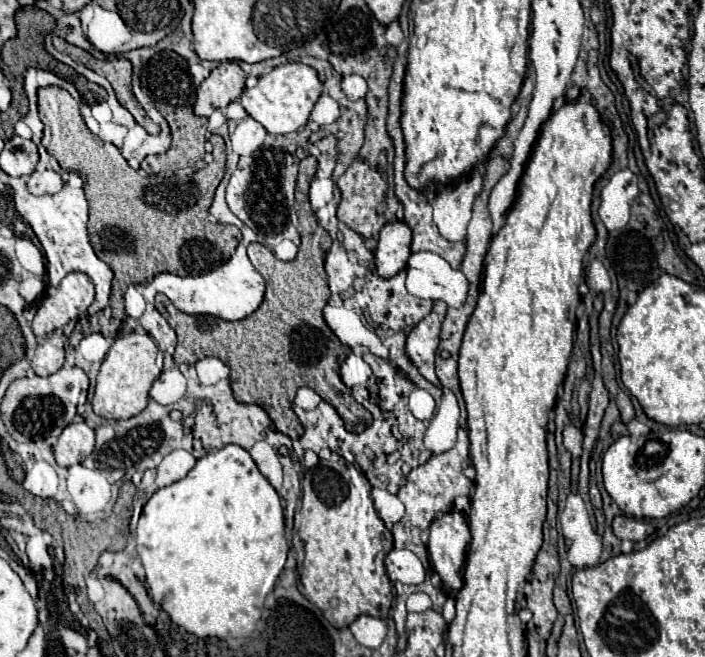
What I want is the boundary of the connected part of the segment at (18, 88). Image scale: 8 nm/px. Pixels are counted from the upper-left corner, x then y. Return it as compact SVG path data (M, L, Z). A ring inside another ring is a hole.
M32 5L32 7L22 7L22 9L16 13L16 25L18 25L18 37L6 41L6 45L4 45L4 49L2 49L2 63L4 63L4 65L2 65L2 71L4 71L4 77L6 77L8 83L10 83L10 89L12 89L12 105L10 105L8 113L10 113L14 119L20 119L20 117L24 117L24 115L28 113L28 101L26 101L24 87L22 87L26 69L30 69L30 67L50 69L52 73L58 73L62 79L72 81L72 83L74 83L74 77L76 77L76 81L78 81L78 73L76 73L74 69L66 67L64 63L56 61L56 59L44 49L44 35L50 33L50 31L54 29L54 25L56 25L56 19L54 19L50 13L46 13L46 11L42 11L42 9L34 7L34 5Z

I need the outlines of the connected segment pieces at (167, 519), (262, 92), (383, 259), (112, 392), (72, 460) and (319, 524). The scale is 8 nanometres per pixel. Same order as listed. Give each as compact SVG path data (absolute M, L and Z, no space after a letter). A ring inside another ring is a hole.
M226 445L224 449L218 449L216 453L204 455L204 459L198 459L194 469L184 479L158 489L142 509L138 529L136 529L136 545L138 545L138 555L142 559L142 565L144 565L145 584L150 597L170 615L170 619L178 627L184 627L188 633L192 633L196 637L216 637L216 639L226 639L226 635L248 637L256 629L256 623L262 615L264 599L274 589L274 583L276 583L280 571L284 569L286 555L288 555L288 543L284 537L284 509L280 503L280 497L274 491L274 487L266 481L266 477L262 477L262 473L254 465L250 453L238 445Z
M286 63L274 67L268 75L258 79L258 85L252 89L244 89L240 103L246 113L256 119L268 133L286 135L298 131L308 123L310 111L322 93L322 83L318 73L304 63Z
M402 221L386 223L380 231L380 239L374 251L374 265L382 277L392 277L406 267L410 257L410 229Z
M126 333L114 341L106 353L96 377L96 391L92 399L94 413L104 419L130 419L138 415L150 401L150 387L162 371L158 363L158 347L146 333Z
M84 421L70 423L58 437L54 445L56 463L60 467L70 467L86 459L94 451L94 429Z
M332 453L330 459L320 459L314 469L306 469L302 481L301 508L296 512L292 541L303 541L304 562L300 566L300 593L314 603L336 629L348 627L360 615L386 619L392 605L392 581L384 569L384 557L392 549L392 533L378 517L372 505L372 485L352 463Z

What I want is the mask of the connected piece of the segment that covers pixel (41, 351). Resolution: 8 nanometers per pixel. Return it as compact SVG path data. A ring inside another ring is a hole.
M54 331L44 341L40 341L40 345L34 353L34 359L32 359L32 369L36 375L40 375L40 377L52 375L62 367L64 341L66 341L66 337L60 331Z

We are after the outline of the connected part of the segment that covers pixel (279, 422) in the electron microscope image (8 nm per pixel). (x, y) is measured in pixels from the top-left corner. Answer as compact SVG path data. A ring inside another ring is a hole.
M306 157L300 161L296 185L296 213L300 221L298 230L301 243L296 259L280 261L270 249L260 243L252 243L248 247L248 257L252 265L262 273L266 281L260 309L240 321L224 321L212 315L210 321L194 321L194 315L178 311L166 295L156 295L156 309L162 313L162 317L166 317L166 321L178 335L174 363L194 365L198 359L204 357L218 357L220 361L228 363L230 379L238 379L230 380L235 399L242 403L262 405L262 409L270 413L276 429L292 439L298 439L304 434L304 428L292 409L298 387L312 387L324 401L328 401L340 413L344 427L350 433L362 433L372 423L370 411L366 411L350 395L350 389L346 389L346 385L342 385L340 381L340 359L346 357L346 349L342 347L338 337L334 337L332 341L332 331L323 318L322 309L330 299L324 261L333 241L318 224L308 201L308 189L310 181L316 175L316 167L318 161L314 157Z

